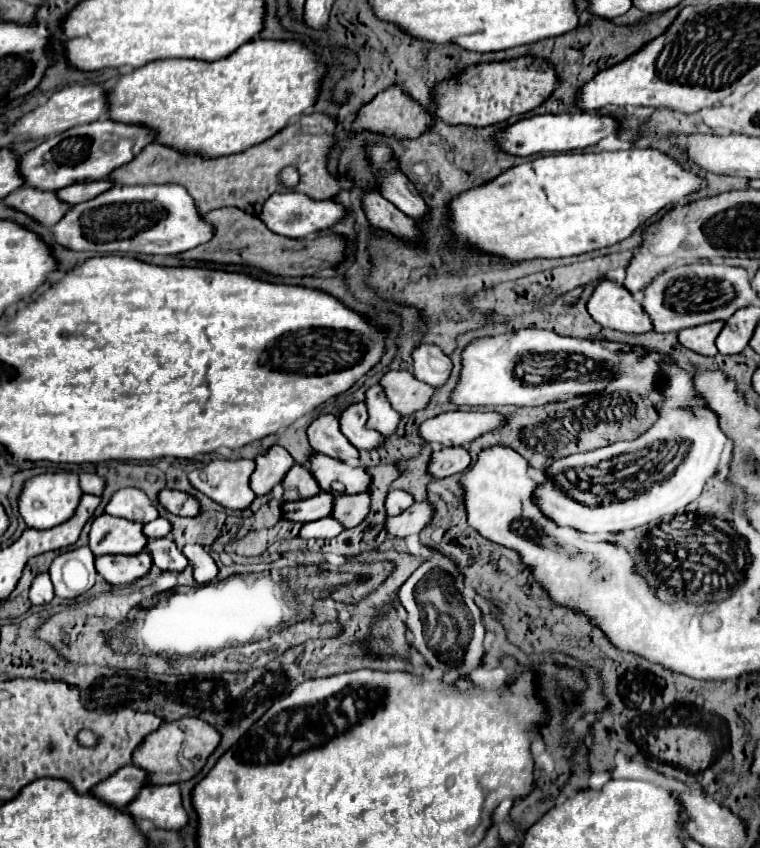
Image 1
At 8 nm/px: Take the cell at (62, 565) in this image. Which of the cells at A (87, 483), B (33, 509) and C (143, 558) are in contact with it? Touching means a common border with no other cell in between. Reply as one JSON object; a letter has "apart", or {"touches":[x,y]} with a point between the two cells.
{"A":"apart","B":"apart","C":{"touches":[95,566]}}

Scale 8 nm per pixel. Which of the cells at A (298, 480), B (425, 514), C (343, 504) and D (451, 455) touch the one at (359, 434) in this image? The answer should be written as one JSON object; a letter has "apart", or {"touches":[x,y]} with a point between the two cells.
{"A":"apart","B":"apart","C":"apart","D":"apart"}

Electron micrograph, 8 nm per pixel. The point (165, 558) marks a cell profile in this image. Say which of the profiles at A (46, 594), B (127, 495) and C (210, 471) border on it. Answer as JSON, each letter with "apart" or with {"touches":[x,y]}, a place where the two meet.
{"A":"apart","B":"apart","C":"apart"}

